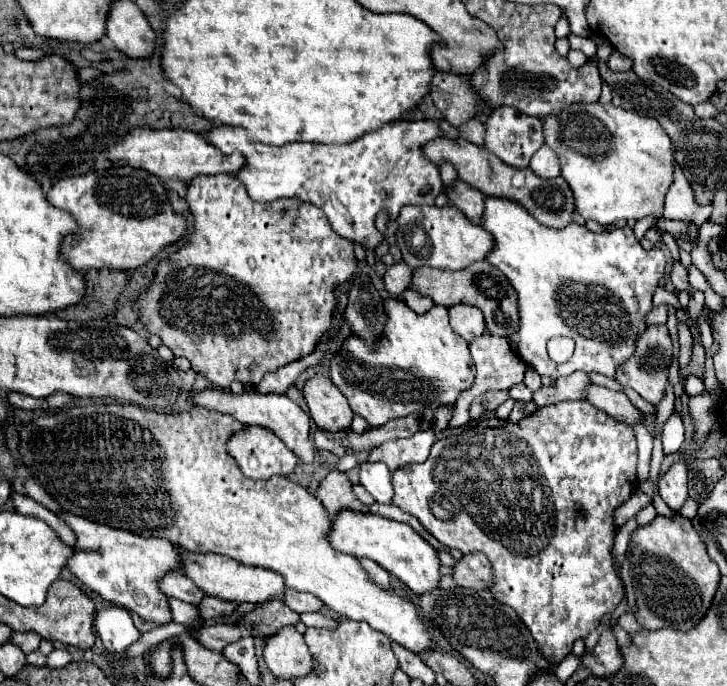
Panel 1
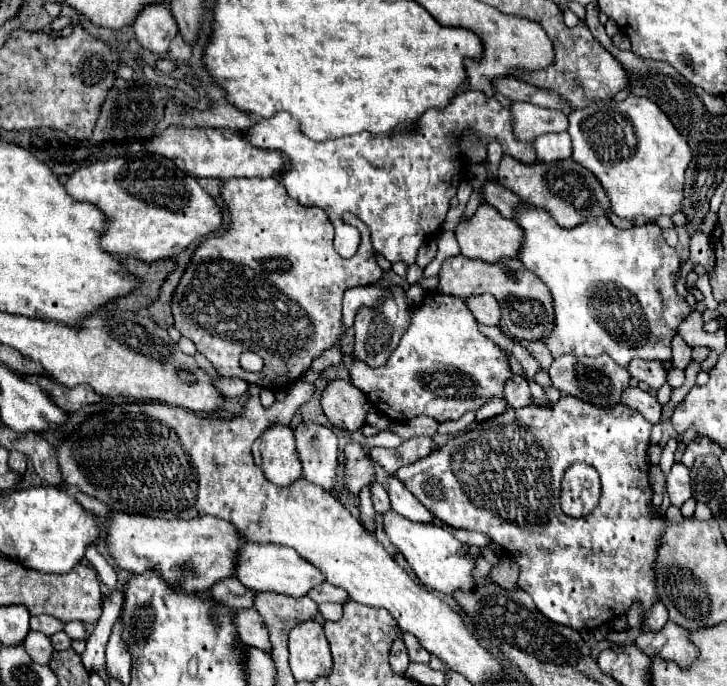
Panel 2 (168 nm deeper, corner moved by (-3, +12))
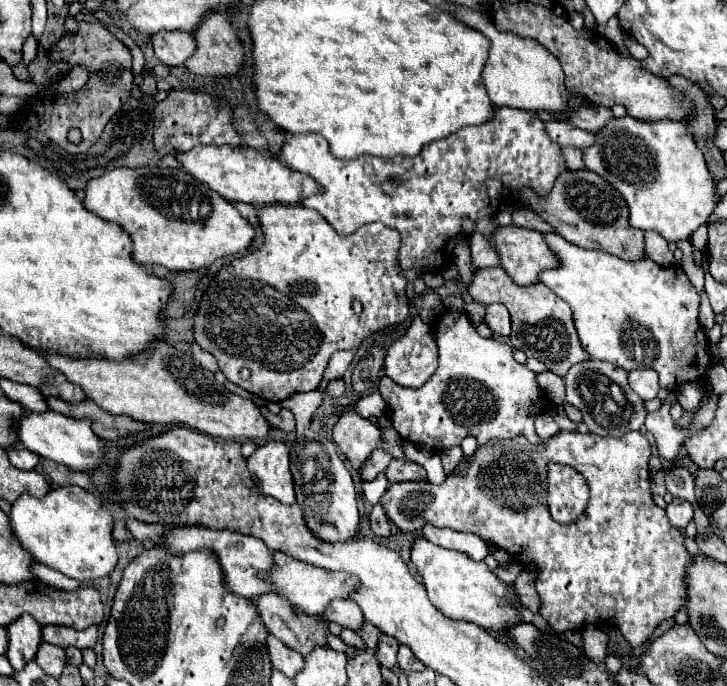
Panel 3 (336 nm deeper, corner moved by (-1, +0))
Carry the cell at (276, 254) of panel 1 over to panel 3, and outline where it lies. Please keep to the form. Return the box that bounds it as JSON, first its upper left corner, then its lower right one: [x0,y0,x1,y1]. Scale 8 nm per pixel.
[194,204,410,402]

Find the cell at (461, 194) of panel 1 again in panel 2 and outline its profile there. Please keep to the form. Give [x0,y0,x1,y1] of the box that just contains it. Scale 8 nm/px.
[482,180,520,218]

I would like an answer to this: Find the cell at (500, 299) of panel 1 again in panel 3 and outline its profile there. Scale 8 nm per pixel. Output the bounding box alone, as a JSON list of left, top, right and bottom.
[468,266,590,376]

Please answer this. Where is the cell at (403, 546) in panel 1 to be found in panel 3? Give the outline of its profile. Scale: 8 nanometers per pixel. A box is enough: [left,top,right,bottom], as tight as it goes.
[412,538,522,632]

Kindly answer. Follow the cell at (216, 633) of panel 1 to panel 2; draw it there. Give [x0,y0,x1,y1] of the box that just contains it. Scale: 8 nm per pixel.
[232,608,270,652]

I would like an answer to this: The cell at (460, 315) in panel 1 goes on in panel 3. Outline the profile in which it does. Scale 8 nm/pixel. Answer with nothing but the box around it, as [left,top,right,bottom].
[484,304,510,336]

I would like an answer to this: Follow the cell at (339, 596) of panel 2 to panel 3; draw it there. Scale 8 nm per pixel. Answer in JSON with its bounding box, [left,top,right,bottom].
[324,600,364,630]

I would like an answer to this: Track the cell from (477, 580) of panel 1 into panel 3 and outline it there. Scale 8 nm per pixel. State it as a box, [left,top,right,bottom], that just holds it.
[514,572,540,613]

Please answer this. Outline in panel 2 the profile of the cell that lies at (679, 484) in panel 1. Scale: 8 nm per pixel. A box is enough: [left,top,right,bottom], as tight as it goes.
[666,462,692,506]

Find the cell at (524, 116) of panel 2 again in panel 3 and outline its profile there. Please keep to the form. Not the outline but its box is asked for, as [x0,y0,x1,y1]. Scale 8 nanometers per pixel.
[546,122,596,148]

